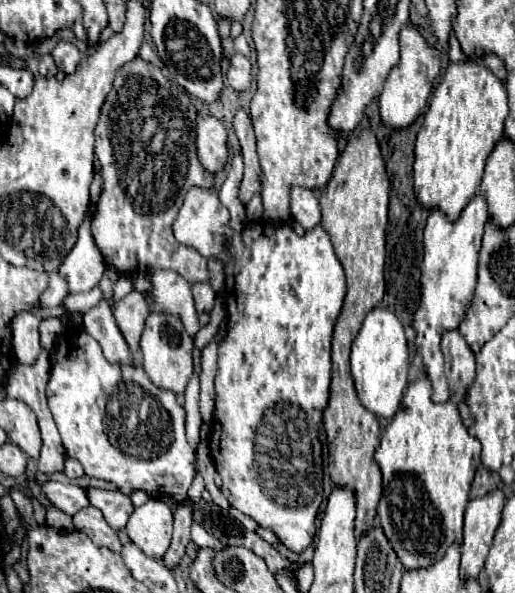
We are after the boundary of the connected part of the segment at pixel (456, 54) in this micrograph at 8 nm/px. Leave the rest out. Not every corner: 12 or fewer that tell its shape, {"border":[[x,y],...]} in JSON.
{"border":[[450,35],[448,57],[452,63],[464,63],[466,55],[460,43]]}

